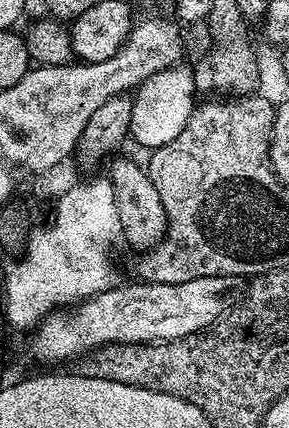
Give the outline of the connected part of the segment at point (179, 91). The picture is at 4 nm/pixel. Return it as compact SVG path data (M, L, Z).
M185 64L170 66L167 70L155 72L147 81L142 82L132 95L131 128L129 138L139 145L146 146L146 151L158 150L163 144L171 144L183 128L195 109L193 97L197 94L197 82Z

